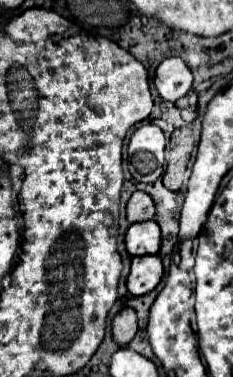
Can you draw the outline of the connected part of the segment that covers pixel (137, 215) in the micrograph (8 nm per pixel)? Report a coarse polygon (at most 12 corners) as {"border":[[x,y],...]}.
{"border":[[135,191],[127,203],[129,223],[155,217],[153,199]]}

